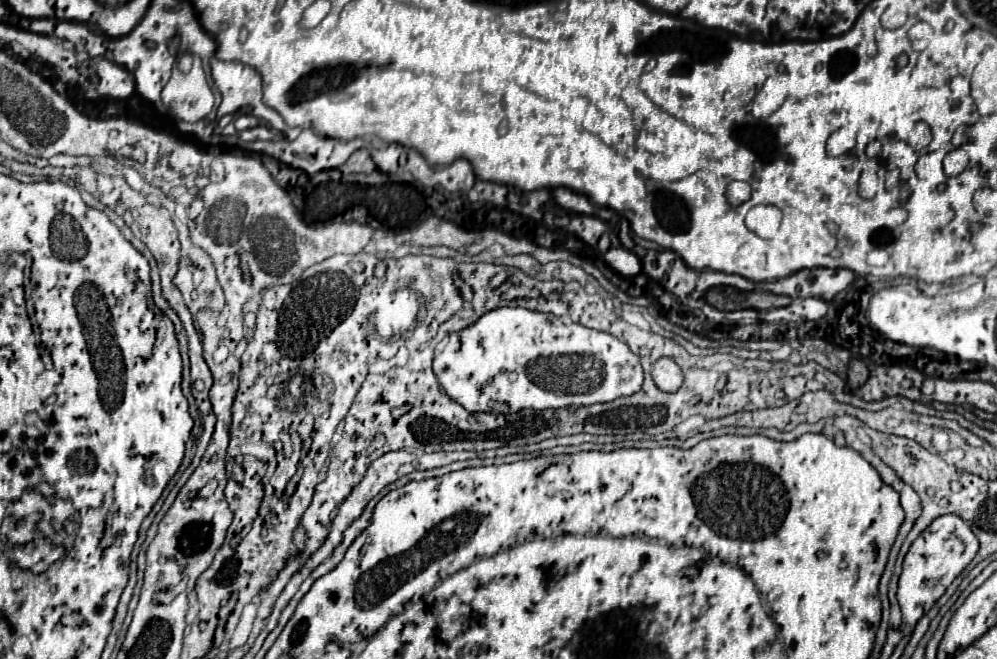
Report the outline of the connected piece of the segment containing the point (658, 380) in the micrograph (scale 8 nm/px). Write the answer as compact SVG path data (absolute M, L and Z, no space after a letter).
M659 358L653 364L651 376L653 376L653 382L657 384L657 388L663 392L675 392L683 382L681 368L671 358Z

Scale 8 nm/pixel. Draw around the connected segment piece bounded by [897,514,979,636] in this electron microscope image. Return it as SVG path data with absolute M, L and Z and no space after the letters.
M945 514L935 518L927 530L923 530L917 540L911 544L905 560L903 560L903 572L899 576L899 588L897 588L897 600L903 614L903 624L911 624L907 630L907 636L911 636L917 620L935 604L937 598L943 596L947 586L963 572L963 568L975 558L979 550L979 540L967 526L967 522L955 514Z

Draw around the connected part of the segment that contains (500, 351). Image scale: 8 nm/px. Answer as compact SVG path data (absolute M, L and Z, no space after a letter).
M495 308L485 312L467 328L451 332L445 348L433 358L433 372L443 392L471 414L489 412L493 402L507 402L509 414L525 408L547 410L613 402L615 398L635 394L643 384L639 356L633 354L625 342L583 324L565 324L555 314L543 314L527 308Z

